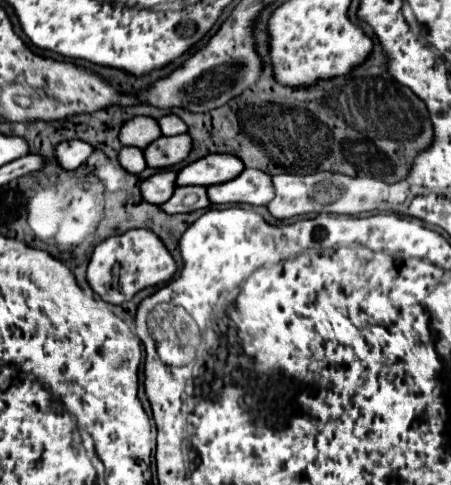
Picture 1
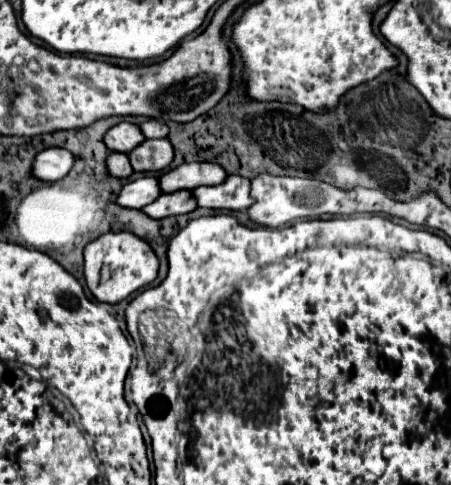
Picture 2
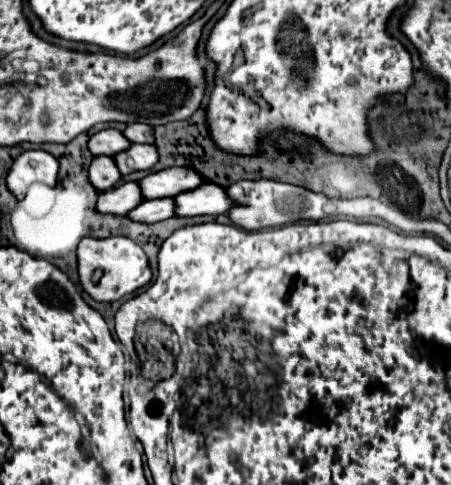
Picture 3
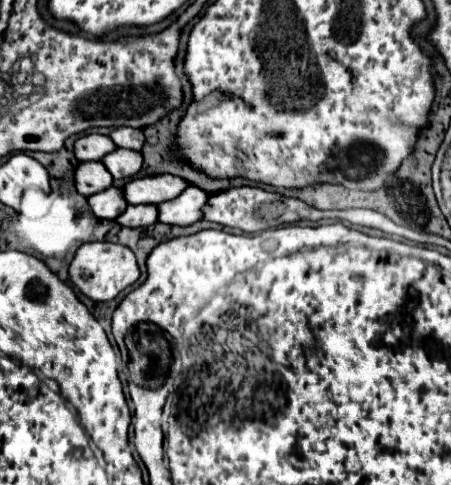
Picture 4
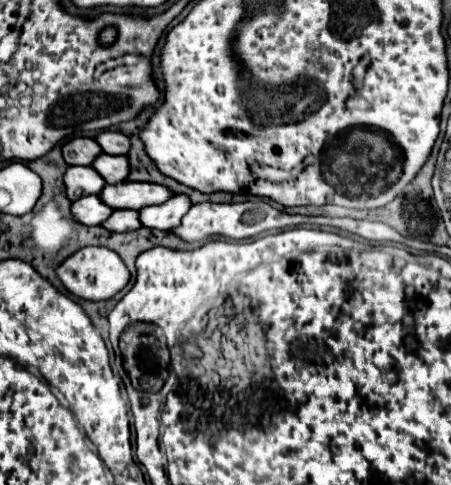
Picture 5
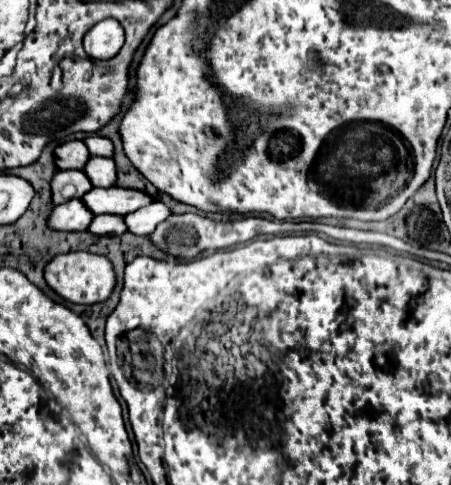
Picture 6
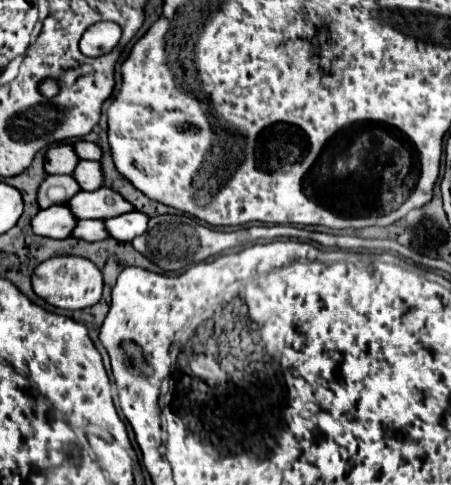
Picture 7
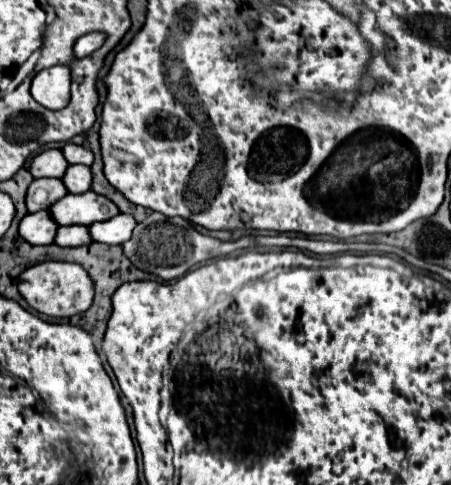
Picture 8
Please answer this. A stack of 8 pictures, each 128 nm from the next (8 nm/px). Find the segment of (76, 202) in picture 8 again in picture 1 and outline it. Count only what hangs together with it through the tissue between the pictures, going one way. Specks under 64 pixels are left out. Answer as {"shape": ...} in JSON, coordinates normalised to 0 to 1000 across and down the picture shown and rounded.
{"shape":[[[461,318],[395,355],[395,384],[470,384],[519,371],[541,351],[541,334],[519,318]]]}

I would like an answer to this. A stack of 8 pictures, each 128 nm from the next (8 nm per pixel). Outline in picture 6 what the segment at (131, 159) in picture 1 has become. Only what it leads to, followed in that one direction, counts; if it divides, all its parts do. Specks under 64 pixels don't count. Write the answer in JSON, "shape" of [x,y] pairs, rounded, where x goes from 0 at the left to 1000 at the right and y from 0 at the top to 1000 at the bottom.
{"shape":[[[129,351],[115,367],[115,416],[142,421],[160,408],[182,408],[208,384],[182,351]]]}

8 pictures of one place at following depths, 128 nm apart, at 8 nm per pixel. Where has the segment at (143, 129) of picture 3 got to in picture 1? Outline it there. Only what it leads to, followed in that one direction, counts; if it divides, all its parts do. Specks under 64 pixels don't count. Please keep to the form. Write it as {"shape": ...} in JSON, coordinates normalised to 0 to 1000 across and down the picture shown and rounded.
{"shape":[[[368,235],[355,243],[355,264],[364,280],[390,280],[390,276],[408,276],[417,272],[417,260],[408,256],[408,247],[390,235]]]}

